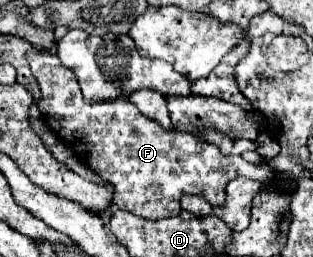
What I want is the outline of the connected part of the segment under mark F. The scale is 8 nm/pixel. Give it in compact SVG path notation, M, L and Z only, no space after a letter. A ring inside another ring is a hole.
M28 51L26 59L30 63L30 71L36 77L42 99L38 101L38 109L46 121L46 125L74 151L74 155L88 165L92 171L96 171L102 179L114 185L114 205L118 209L126 209L138 217L144 219L164 219L164 217L176 217L180 215L180 199L182 195L198 195L204 197L212 207L222 207L224 205L224 189L230 179L236 179L240 175L258 179L260 183L268 183L274 179L272 167L266 163L264 167L252 165L244 161L242 157L226 157L220 155L218 147L210 143L198 141L192 133L176 131L176 129L164 129L158 121L148 119L142 115L128 99L114 99L114 101L100 101L100 103L86 103L82 99L82 91L78 85L76 75L62 65L56 53L52 51Z

